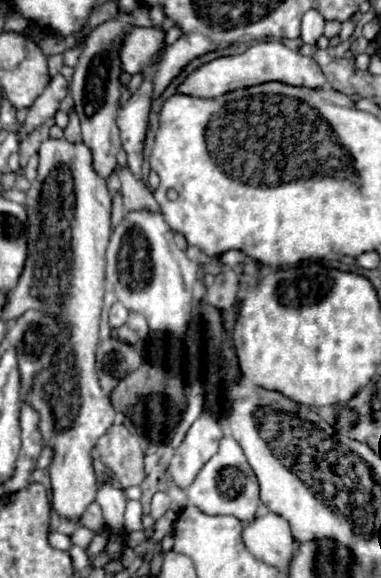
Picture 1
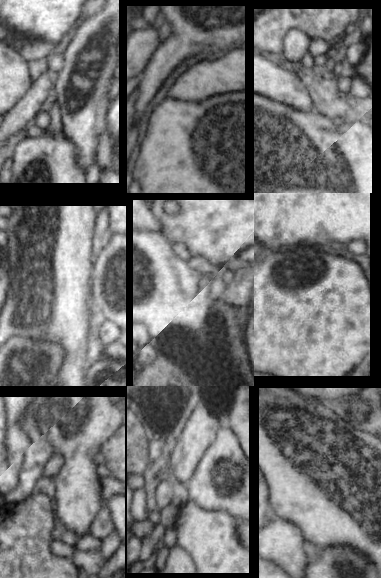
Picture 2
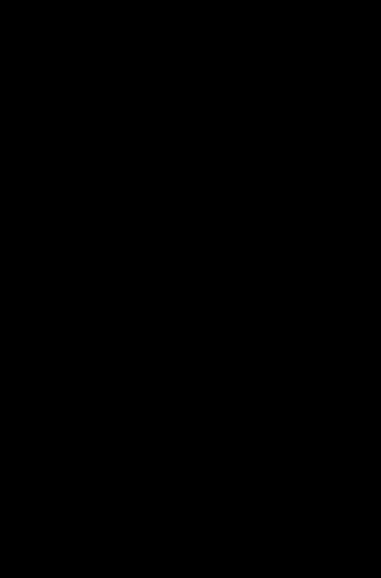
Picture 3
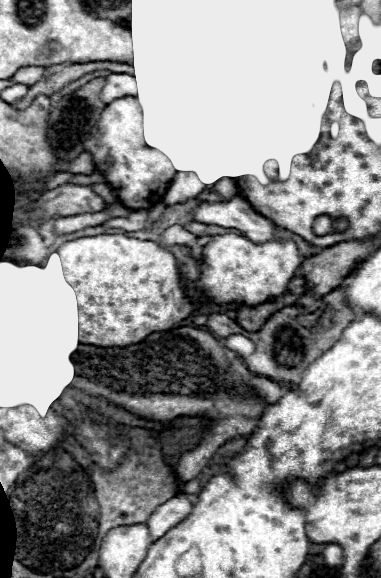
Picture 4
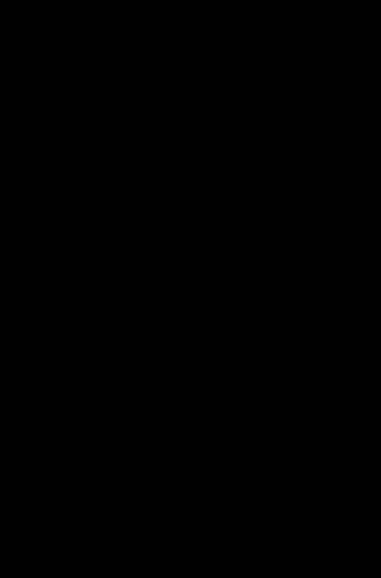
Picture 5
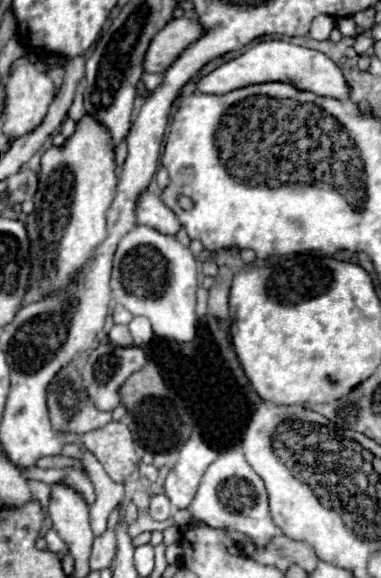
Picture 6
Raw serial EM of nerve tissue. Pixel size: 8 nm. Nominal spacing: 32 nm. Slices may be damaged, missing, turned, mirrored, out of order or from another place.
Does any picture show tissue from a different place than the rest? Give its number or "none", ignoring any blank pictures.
4

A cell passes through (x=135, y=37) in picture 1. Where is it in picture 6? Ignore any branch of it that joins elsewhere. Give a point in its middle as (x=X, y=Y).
(x=181, y=32)

